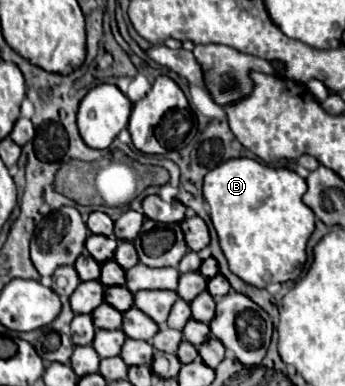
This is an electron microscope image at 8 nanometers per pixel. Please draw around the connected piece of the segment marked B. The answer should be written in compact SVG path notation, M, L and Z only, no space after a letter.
M248 157L230 159L204 177L210 219L234 275L258 289L302 275L308 259L306 245L316 219L312 209L302 203L304 193L306 181L298 173Z

